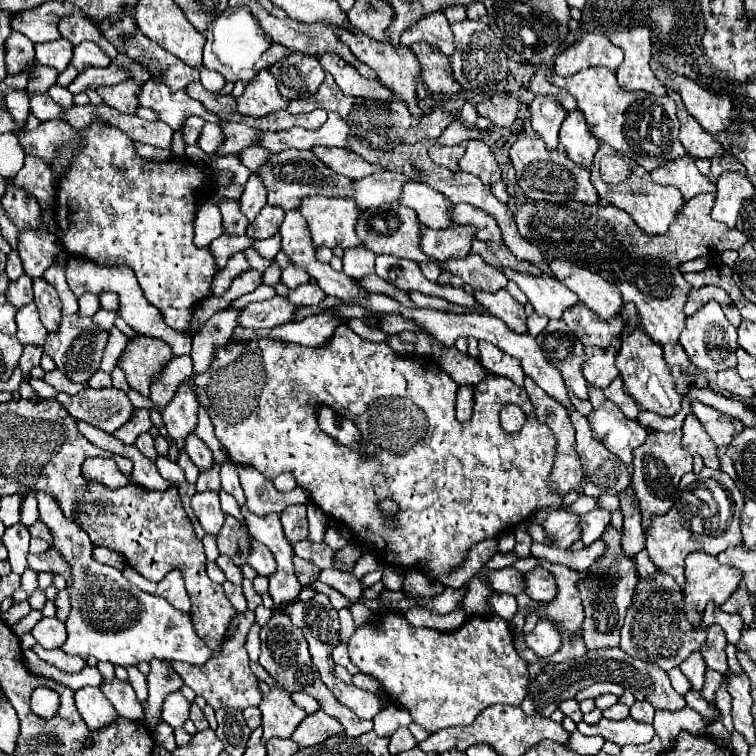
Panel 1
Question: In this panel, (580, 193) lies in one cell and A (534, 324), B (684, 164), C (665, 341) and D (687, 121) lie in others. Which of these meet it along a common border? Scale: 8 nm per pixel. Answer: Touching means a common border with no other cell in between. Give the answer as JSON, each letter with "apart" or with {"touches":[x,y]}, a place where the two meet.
{"A":"apart","B":"apart","C":{"touches":[566,202]},"D":"apart"}

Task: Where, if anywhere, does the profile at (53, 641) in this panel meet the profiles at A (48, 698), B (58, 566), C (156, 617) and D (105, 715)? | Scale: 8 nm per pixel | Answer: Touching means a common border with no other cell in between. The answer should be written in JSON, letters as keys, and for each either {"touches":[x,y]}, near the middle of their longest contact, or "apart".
{"A":"apart","B":"apart","C":{"touches":[66,634]},"D":"apart"}

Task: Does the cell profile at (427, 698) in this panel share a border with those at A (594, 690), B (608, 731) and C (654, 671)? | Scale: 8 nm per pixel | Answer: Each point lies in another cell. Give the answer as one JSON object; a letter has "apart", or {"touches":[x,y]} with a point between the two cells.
{"A":"apart","B":"apart","C":{"touches":[526,694]}}

